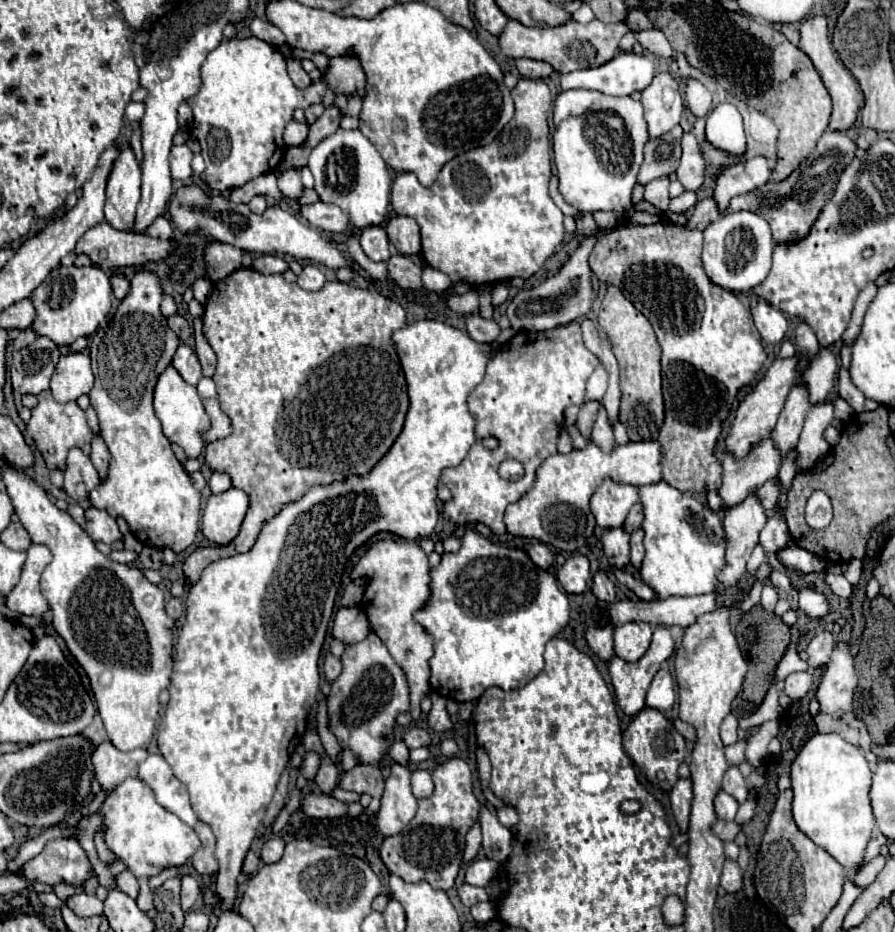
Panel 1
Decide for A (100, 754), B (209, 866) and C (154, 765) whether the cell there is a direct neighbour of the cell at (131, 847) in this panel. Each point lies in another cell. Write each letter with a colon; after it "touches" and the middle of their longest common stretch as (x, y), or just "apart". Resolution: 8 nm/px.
A: touches (123, 781)
B: touches (199, 841)
C: touches (163, 805)

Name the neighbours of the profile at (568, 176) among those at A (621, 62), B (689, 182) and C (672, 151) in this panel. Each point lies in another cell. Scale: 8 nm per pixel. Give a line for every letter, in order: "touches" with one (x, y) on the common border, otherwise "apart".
A: touches (595, 90)
B: apart
C: touches (642, 161)

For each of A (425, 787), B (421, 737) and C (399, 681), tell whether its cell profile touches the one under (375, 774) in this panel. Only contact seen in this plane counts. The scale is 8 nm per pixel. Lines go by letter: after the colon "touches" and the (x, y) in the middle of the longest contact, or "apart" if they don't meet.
A: apart
B: apart
C: touches (371, 764)

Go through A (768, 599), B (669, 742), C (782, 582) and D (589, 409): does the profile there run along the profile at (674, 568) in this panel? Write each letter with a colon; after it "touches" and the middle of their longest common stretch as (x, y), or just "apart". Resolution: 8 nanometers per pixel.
A: apart
B: apart
C: apart
D: apart

